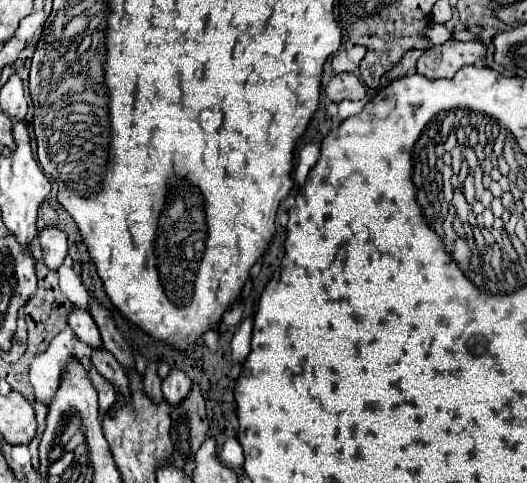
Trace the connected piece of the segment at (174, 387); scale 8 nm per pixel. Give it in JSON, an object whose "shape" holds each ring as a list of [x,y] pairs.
{"shape":[[[171,369],[169,377],[163,381],[161,389],[163,389],[163,397],[169,405],[179,405],[183,399],[187,399],[187,393],[191,391],[191,379],[179,371],[179,369]]]}

